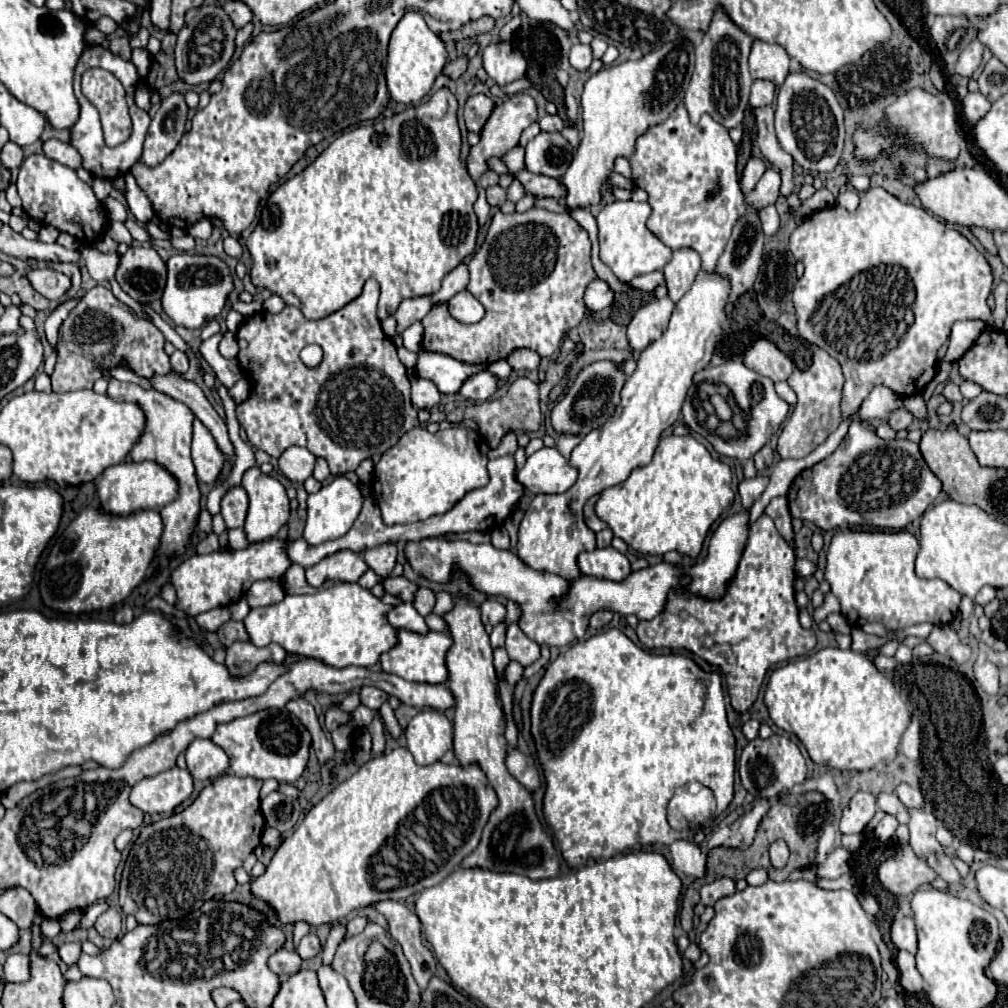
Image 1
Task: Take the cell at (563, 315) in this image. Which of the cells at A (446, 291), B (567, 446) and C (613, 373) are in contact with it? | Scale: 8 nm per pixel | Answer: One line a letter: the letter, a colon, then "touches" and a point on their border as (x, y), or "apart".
A: touches (469, 274)
B: apart
C: apart

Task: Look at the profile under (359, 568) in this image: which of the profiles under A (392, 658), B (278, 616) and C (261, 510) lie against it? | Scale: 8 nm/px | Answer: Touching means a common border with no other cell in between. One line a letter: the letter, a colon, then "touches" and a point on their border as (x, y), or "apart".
A: apart
B: touches (336, 581)
C: apart

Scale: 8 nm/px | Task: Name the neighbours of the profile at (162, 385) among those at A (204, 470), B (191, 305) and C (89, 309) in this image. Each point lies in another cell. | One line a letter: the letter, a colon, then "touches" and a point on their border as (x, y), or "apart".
A: touches (211, 435)
B: apart
C: touches (160, 374)

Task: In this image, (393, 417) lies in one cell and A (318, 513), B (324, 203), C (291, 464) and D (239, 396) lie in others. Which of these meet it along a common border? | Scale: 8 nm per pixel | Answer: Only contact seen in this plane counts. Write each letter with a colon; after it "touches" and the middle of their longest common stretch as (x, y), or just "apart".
A: touches (340, 474)
B: touches (345, 304)
C: touches (299, 446)
D: touches (249, 390)

